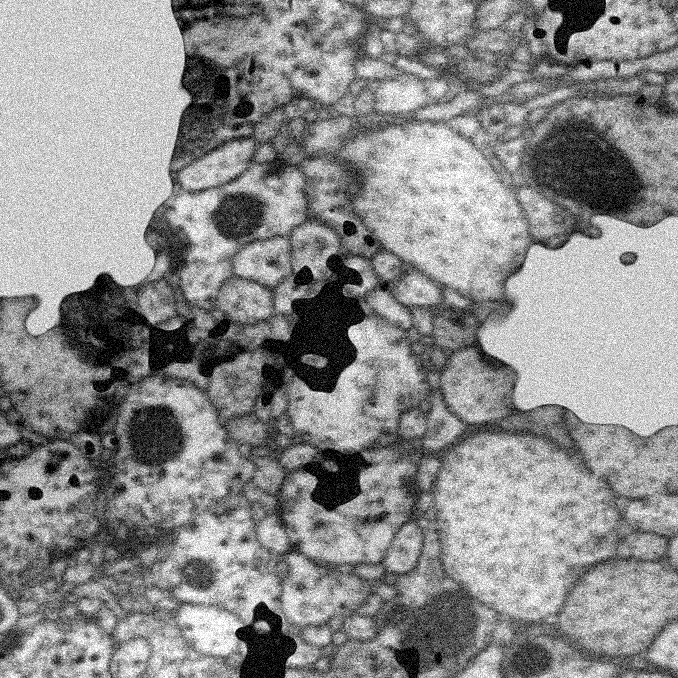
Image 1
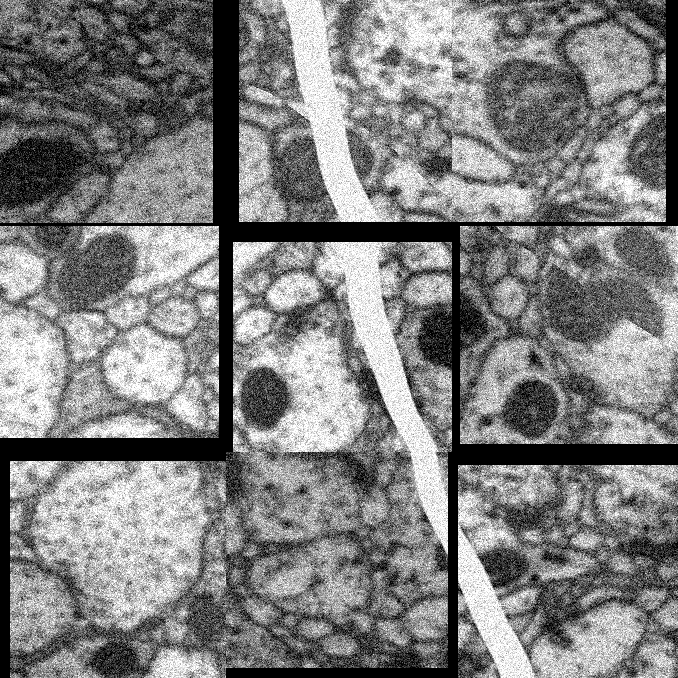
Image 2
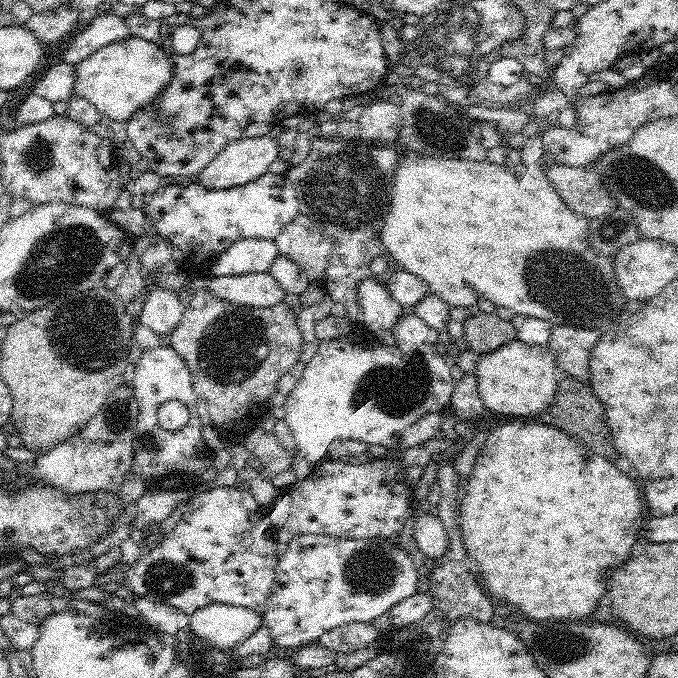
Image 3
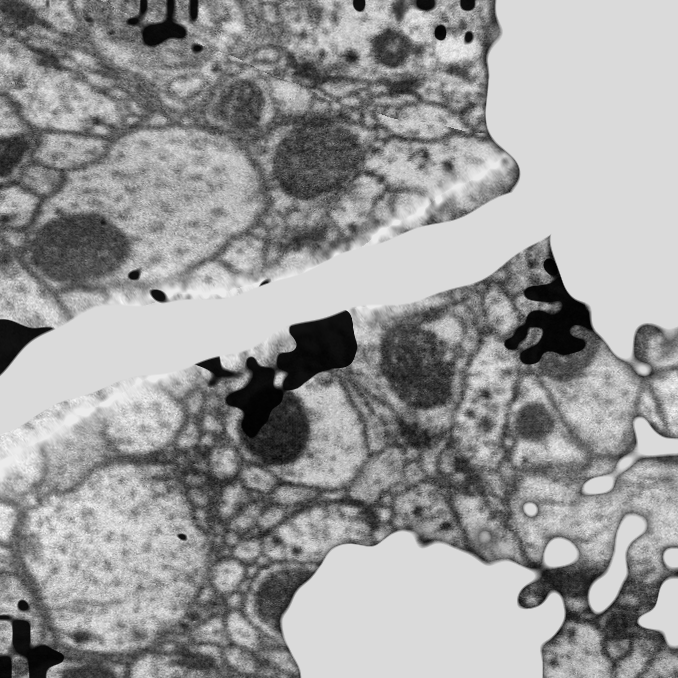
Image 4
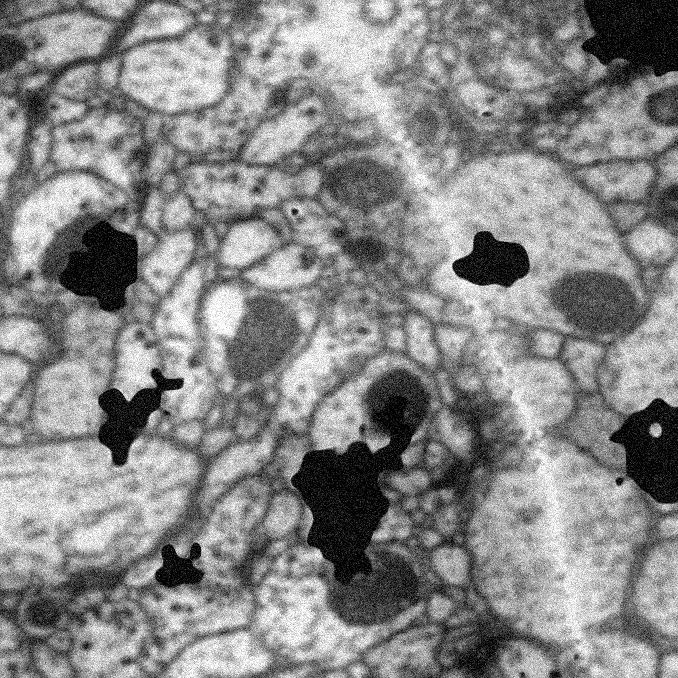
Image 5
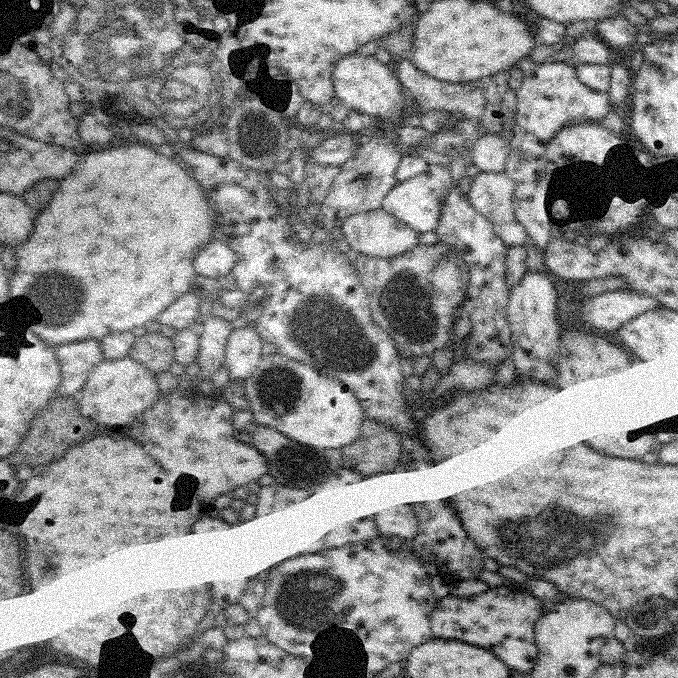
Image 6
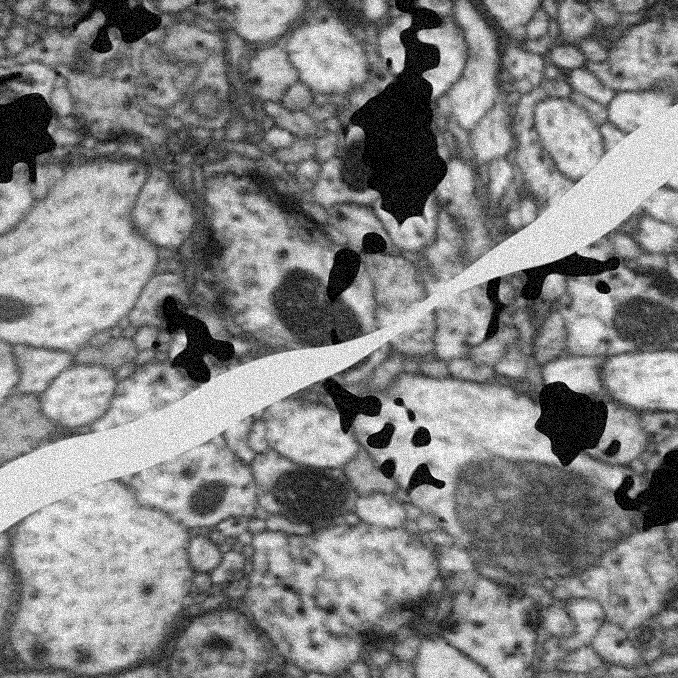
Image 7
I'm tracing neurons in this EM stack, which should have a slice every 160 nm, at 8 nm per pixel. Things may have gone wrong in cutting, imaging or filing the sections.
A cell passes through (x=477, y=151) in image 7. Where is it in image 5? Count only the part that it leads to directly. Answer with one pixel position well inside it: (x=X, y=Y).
(x=178, y=214)

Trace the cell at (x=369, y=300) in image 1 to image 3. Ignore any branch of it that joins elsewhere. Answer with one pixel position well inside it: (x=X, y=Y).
(x=411, y=334)

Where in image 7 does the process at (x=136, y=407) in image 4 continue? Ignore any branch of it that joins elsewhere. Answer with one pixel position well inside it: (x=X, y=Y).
(x=81, y=394)

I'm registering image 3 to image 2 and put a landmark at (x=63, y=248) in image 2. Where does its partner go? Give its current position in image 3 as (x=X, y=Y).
(x=587, y=258)

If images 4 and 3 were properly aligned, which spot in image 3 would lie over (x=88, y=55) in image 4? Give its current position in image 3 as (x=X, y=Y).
(x=587, y=76)

